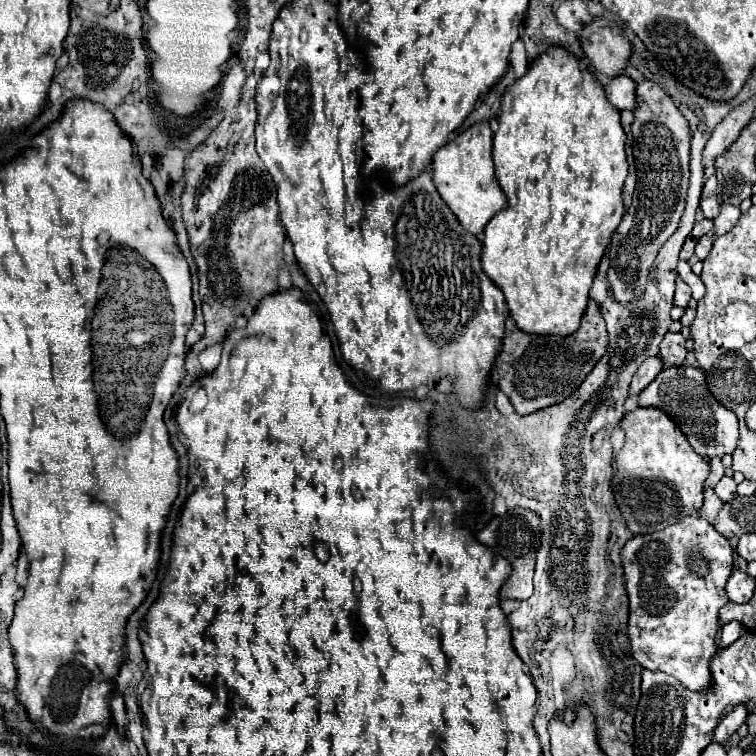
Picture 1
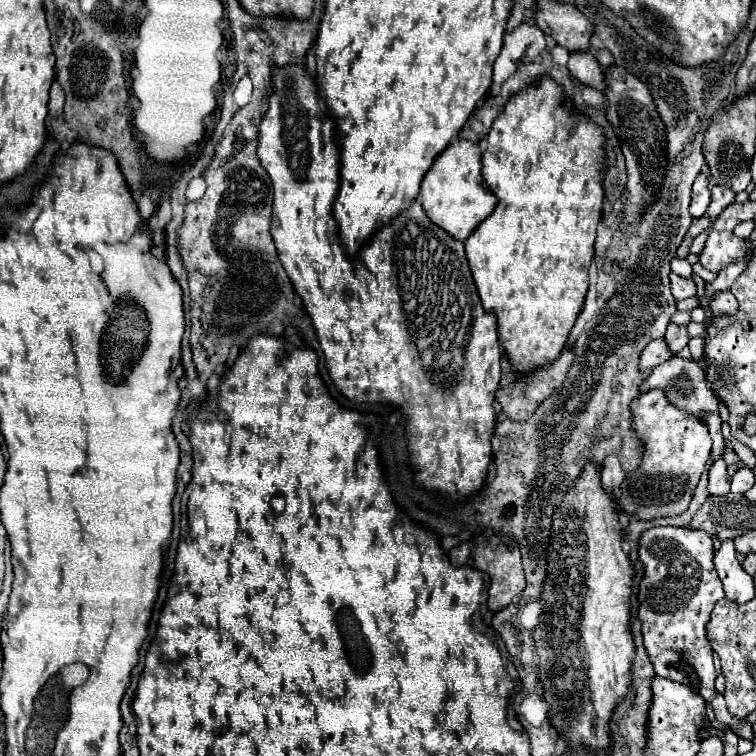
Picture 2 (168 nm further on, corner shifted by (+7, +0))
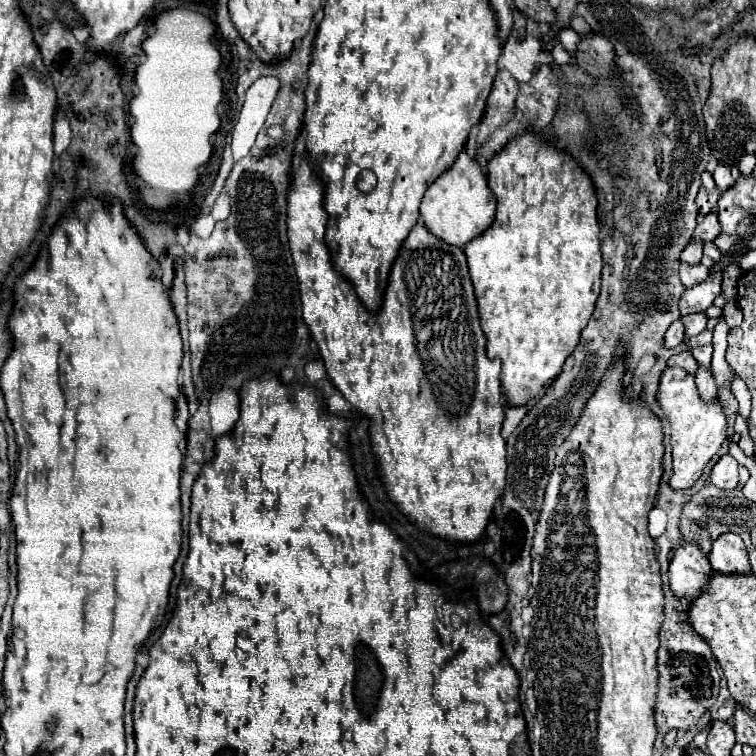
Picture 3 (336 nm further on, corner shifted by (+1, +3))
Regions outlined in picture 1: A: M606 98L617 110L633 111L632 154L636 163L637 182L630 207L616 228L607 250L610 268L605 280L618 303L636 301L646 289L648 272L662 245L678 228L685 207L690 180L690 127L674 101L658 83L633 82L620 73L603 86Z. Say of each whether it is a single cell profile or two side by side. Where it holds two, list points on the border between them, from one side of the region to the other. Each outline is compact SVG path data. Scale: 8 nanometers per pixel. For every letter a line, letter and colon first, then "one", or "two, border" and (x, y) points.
A: two, border (635, 83), (635, 106), (633, 110)

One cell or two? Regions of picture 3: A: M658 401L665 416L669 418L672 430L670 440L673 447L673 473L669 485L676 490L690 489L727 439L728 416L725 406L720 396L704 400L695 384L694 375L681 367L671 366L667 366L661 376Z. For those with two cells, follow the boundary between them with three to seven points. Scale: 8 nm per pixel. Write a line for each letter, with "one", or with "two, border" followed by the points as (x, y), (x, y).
A: one

